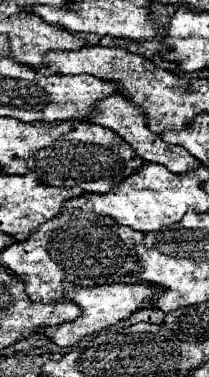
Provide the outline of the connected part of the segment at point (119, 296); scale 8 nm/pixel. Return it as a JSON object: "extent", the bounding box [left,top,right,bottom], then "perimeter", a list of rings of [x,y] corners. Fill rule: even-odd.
{"extent":[43,283,161,347],"perimeter":[[[113,283],[113,285],[97,285],[97,287],[73,287],[73,285],[65,285],[65,297],[69,297],[71,301],[75,301],[81,307],[81,317],[75,319],[73,323],[63,323],[57,327],[47,327],[43,329],[43,333],[55,341],[59,347],[71,347],[77,341],[81,341],[83,337],[97,333],[101,329],[107,329],[119,321],[129,319],[137,309],[143,307],[145,301],[151,301],[155,295],[159,295],[161,289],[153,287],[153,285],[145,285],[145,283]]]}

